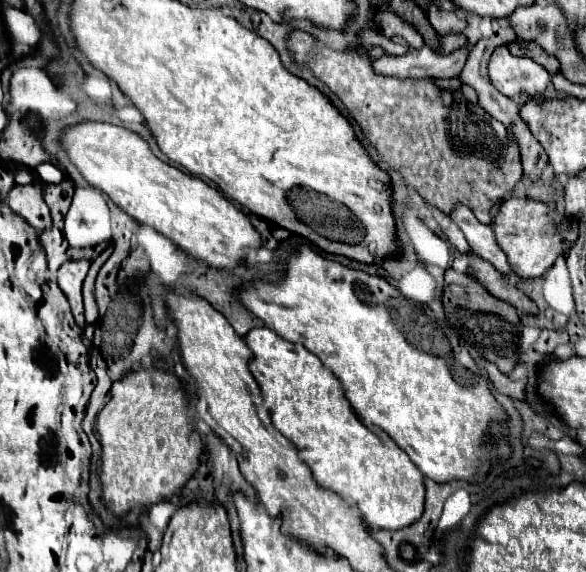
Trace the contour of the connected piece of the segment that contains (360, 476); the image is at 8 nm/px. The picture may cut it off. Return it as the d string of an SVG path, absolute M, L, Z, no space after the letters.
M254 327L252 331L248 331L244 341L254 353L248 369L250 373L254 373L254 379L262 393L262 401L270 411L274 427L290 443L294 443L300 459L310 467L314 481L322 489L336 493L344 501L352 501L362 513L362 519L372 529L402 529L420 519L424 509L424 483L420 469L382 429L378 429L370 421L364 423L364 419L344 397L338 379L320 363L320 359L312 355L304 345L290 343L268 327Z

